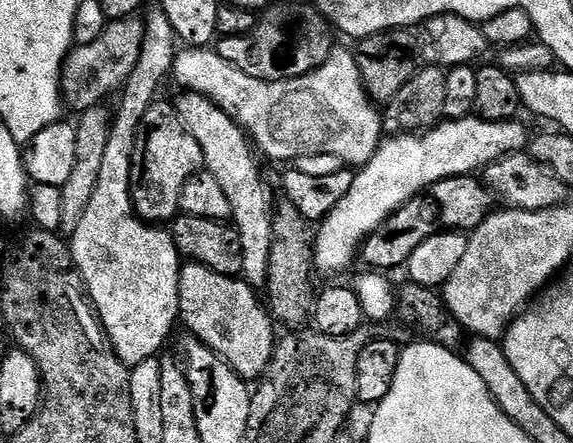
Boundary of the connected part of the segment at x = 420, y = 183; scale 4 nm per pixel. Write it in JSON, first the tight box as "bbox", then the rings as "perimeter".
{"bbox":[315,117,531,271],"perimeter":[[[470,117],[467,119],[445,119],[436,127],[429,128],[428,131],[420,133],[406,133],[404,135],[394,135],[382,138],[377,147],[376,153],[367,161],[365,166],[354,174],[351,181],[351,190],[326,219],[320,220],[315,231],[315,267],[321,271],[345,271],[352,265],[353,259],[358,258],[365,238],[387,217],[391,217],[407,201],[411,201],[416,195],[427,190],[431,185],[435,185],[444,179],[454,179],[457,175],[469,175],[480,172],[482,169],[494,163],[497,159],[502,159],[505,155],[510,155],[516,151],[525,151],[530,142],[531,135],[525,132],[525,127],[521,121],[510,121],[508,123],[492,123],[486,119]]]}

